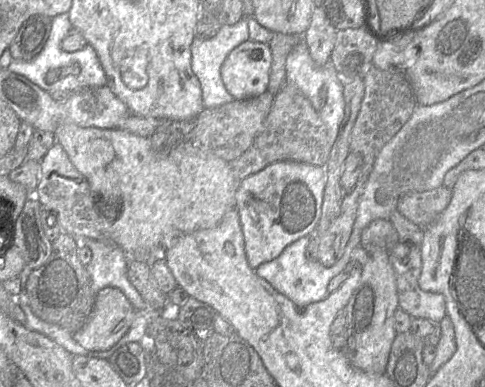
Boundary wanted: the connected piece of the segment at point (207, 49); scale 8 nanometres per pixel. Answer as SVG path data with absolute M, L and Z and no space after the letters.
M243 17L234 25L221 25L218 33L210 39L194 38L191 44L191 69L200 82L205 108L216 108L235 100L226 90L220 72L222 63L228 54L248 39L269 44L274 33L262 27L255 18Z

